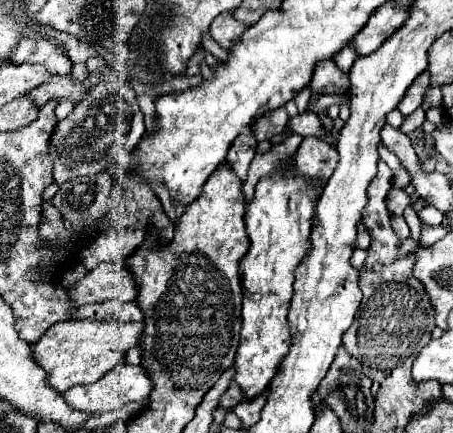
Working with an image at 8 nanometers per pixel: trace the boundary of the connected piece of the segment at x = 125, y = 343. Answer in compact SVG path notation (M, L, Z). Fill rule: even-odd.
M61 321L57 325L49 327L45 331L45 335L37 343L31 345L31 353L33 353L33 359L39 363L39 367L43 367L47 371L47 379L45 379L47 385L53 385L55 391L65 393L73 385L95 383L107 371L111 371L117 363L121 363L125 353L139 343L141 329L143 329L141 321L125 323L125 325L117 323L117 321L111 321L111 323L107 323L107 321L103 321L103 323L97 323L97 321Z

